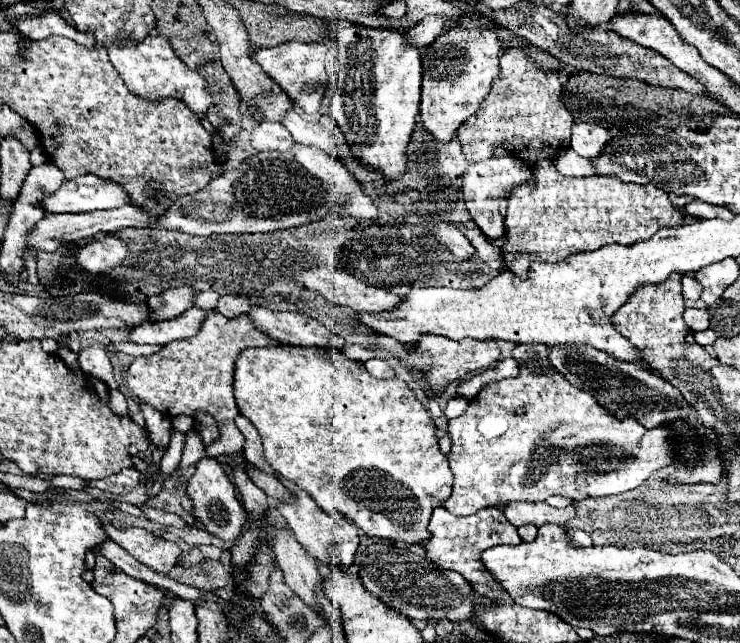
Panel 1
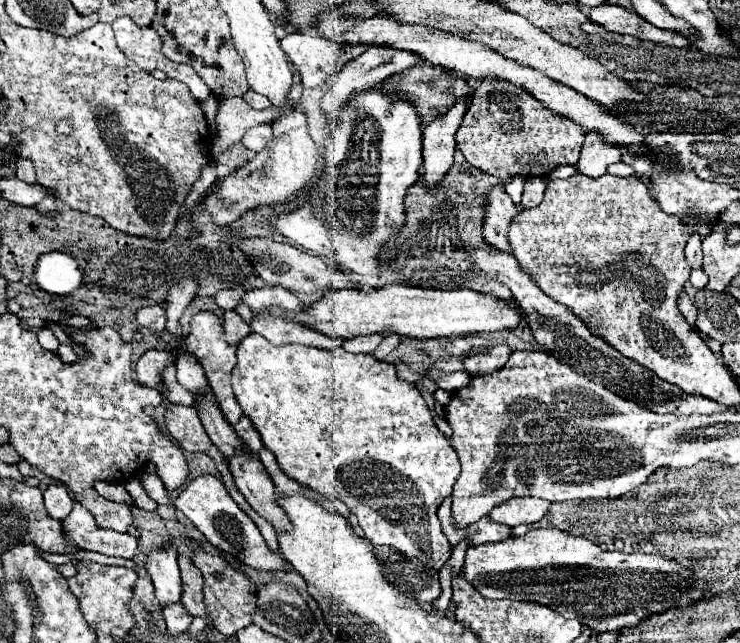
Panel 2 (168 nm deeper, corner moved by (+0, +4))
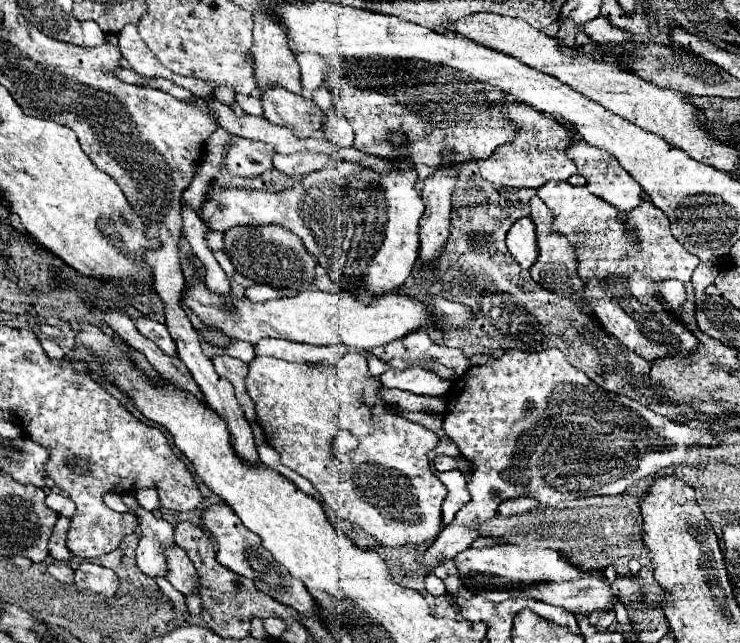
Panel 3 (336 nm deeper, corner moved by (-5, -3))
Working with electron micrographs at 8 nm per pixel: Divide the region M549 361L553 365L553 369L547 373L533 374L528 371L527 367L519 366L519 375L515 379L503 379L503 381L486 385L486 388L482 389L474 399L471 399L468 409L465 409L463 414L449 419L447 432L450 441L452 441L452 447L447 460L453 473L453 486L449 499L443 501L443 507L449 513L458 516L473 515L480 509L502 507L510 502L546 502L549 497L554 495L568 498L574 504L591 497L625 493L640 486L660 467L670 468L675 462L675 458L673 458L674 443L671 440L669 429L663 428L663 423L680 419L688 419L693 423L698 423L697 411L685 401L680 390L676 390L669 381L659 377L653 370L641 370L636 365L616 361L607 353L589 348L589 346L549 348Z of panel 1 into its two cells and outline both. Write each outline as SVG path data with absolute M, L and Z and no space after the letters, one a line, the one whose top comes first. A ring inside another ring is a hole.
M589 346L549 348L549 361L553 368L574 387L592 395L597 404L616 419L631 418L646 429L653 429L663 426L663 423L680 419L698 423L697 411L685 401L680 390L676 390L669 381L659 377L653 370L641 370L636 365L616 361L607 353Z
M519 366L515 379L503 379L486 385L468 409L449 419L448 435L452 441L447 460L453 473L452 494L443 501L444 509L458 516L473 515L480 509L510 502L546 502L554 495L571 500L572 504L591 497L625 493L640 486L660 467L672 467L673 441L669 429L642 427L631 418L616 419L597 404L592 395L574 387L556 369L533 374Z

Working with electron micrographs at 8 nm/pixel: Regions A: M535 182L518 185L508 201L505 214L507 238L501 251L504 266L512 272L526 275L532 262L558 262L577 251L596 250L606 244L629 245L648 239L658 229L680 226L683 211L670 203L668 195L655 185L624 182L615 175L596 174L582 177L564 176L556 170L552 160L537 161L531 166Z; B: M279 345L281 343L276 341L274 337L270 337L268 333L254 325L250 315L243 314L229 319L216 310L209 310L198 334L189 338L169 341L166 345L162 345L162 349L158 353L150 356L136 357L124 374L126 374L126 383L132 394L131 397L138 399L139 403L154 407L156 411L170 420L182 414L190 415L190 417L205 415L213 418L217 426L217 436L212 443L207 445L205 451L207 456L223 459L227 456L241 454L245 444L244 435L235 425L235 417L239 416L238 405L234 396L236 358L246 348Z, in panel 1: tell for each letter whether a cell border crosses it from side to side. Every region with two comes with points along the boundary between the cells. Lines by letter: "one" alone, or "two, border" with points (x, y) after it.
A: one
B: one

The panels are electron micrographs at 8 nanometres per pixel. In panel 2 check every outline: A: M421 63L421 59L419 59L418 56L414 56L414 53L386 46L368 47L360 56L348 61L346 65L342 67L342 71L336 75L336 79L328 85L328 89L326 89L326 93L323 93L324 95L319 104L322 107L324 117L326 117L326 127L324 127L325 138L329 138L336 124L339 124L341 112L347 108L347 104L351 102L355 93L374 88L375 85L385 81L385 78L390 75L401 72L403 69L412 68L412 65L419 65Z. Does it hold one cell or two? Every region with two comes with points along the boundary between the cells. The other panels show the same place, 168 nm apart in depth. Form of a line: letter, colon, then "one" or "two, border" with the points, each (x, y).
A: one

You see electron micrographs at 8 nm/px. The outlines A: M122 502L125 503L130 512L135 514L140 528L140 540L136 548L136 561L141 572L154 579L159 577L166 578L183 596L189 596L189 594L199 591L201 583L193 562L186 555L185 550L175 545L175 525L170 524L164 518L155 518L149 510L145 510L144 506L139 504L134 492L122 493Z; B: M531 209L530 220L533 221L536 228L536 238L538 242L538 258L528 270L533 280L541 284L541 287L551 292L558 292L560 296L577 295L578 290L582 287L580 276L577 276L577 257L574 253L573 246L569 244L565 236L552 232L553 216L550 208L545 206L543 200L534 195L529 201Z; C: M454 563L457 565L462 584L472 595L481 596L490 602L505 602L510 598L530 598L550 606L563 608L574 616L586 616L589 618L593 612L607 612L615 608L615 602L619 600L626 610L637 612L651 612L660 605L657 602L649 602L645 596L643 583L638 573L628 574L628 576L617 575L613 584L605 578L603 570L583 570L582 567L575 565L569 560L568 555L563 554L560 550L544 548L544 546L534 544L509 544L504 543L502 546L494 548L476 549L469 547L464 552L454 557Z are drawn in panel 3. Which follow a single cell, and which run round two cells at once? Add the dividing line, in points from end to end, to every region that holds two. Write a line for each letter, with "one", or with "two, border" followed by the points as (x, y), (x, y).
A: two, border (174, 545), (165, 553), (166, 577)
B: one
C: one

